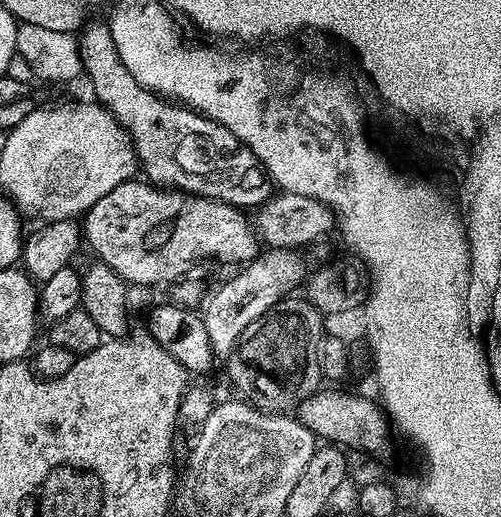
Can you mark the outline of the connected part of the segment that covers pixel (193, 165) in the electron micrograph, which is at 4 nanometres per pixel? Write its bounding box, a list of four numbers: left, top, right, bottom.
[78,23,273,210]

